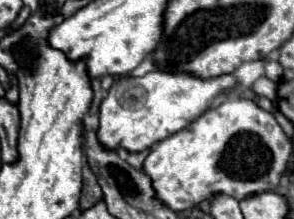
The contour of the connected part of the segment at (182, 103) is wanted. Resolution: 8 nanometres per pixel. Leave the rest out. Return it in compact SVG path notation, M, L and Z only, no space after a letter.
M153 70L143 78L121 76L113 82L109 96L99 106L99 128L97 140L105 150L127 150L143 152L153 144L169 138L171 134L183 130L199 114L203 114L209 104L223 94L227 88L235 88L237 82L231 74L223 78L191 78L191 74L171 74L163 70Z

